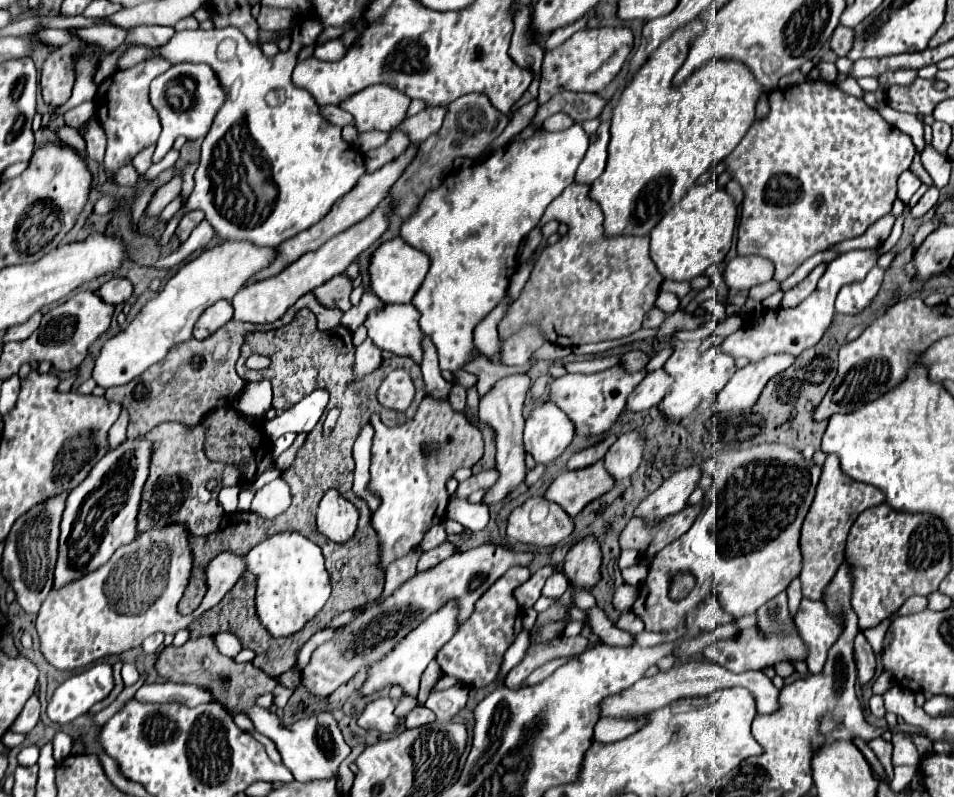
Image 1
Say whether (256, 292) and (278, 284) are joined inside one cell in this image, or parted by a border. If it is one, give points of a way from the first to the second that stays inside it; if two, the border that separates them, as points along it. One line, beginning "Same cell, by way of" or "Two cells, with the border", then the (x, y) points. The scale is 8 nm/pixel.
Same cell, by way of (267, 290)

